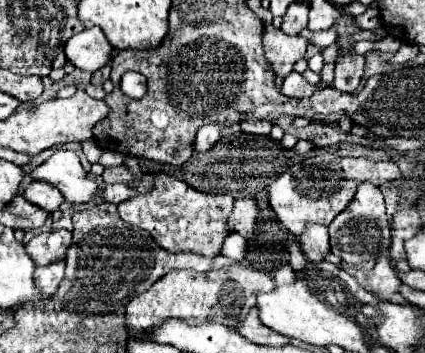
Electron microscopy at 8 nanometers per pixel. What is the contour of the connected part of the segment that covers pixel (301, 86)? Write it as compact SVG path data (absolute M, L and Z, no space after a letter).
M292 71L292 73L284 79L284 83L282 83L282 95L292 97L292 99L310 97L314 91L316 91L316 87L314 87L314 85L308 85L308 83L304 81L304 77L302 77L300 73L296 73L296 71Z

